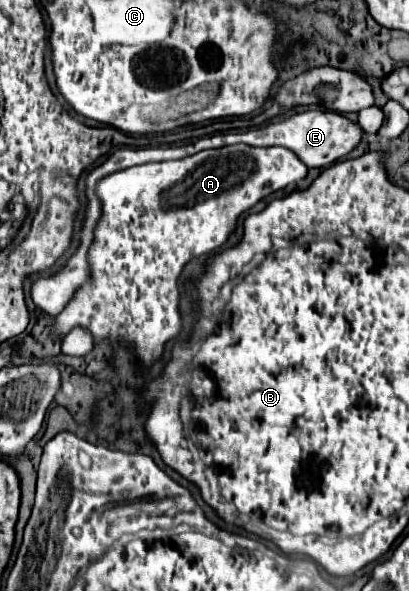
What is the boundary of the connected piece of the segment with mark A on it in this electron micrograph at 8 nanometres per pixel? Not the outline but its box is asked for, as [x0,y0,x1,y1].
[49,145,307,369]

